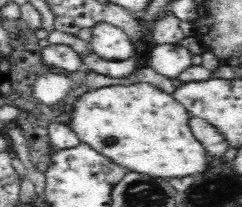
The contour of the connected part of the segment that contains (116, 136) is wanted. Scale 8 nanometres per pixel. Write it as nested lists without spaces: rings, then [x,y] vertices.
[[[136,83],[130,87],[106,87],[106,89],[96,89],[88,91],[82,95],[74,106],[72,119],[68,123],[69,127],[78,135],[80,142],[92,145],[96,151],[104,153],[110,157],[114,163],[120,163],[122,167],[144,173],[150,177],[194,177],[194,175],[204,175],[212,163],[208,163],[208,153],[204,145],[192,135],[190,125],[191,115],[180,105],[178,101],[172,99],[172,95],[164,93],[163,90],[146,83]]]

